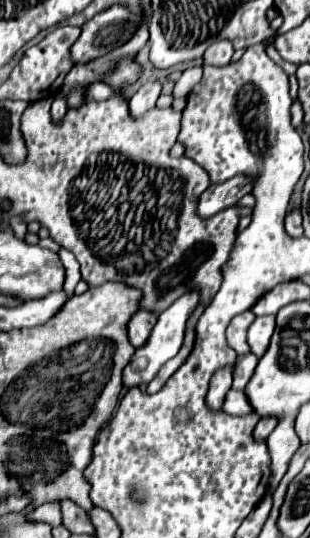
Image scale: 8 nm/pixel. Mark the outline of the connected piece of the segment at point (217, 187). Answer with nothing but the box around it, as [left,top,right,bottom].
[197,176,253,218]

